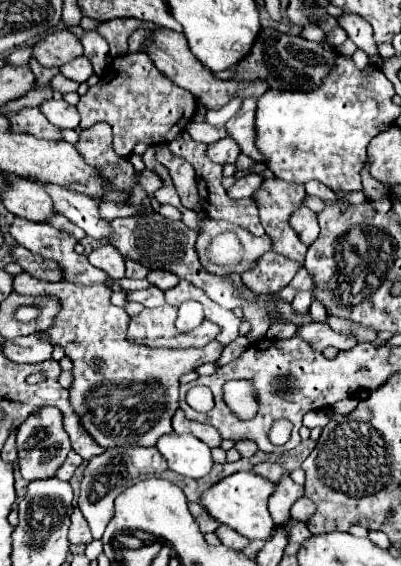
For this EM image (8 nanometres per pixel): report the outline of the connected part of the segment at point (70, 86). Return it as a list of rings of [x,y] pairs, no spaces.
[[[61,73],[59,75],[55,75],[51,81],[49,81],[49,87],[53,89],[53,91],[59,91],[59,93],[69,93],[69,91],[77,91],[77,83],[75,81],[71,81],[71,79],[67,79],[67,77],[63,77]]]

